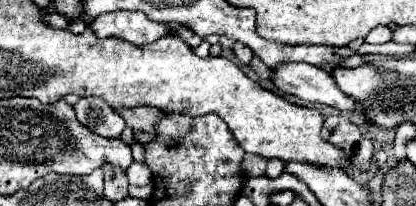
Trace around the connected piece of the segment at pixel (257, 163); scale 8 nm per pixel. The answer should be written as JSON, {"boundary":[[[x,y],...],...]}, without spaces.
{"boundary":[[[246,154],[242,164],[244,164],[244,172],[246,172],[246,176],[264,176],[264,168],[266,168],[268,160],[264,160],[264,158],[260,158],[260,156]]]}

